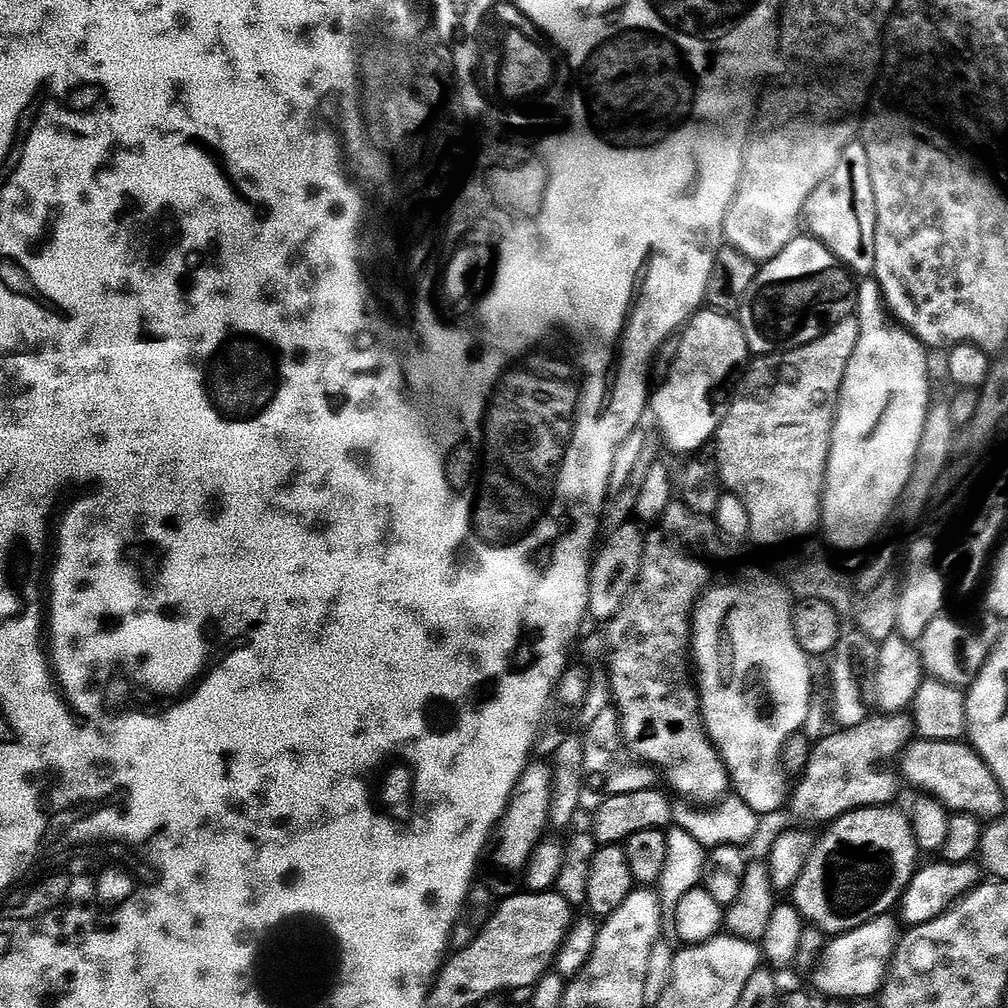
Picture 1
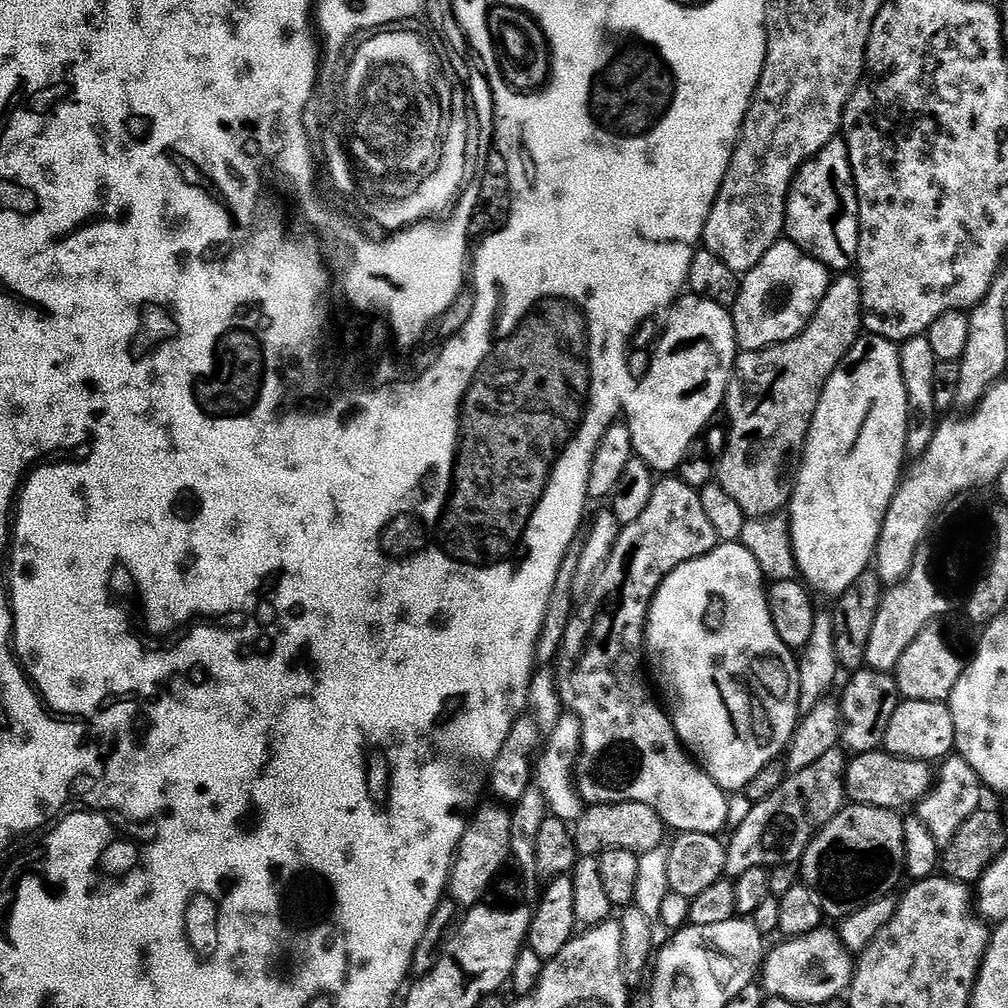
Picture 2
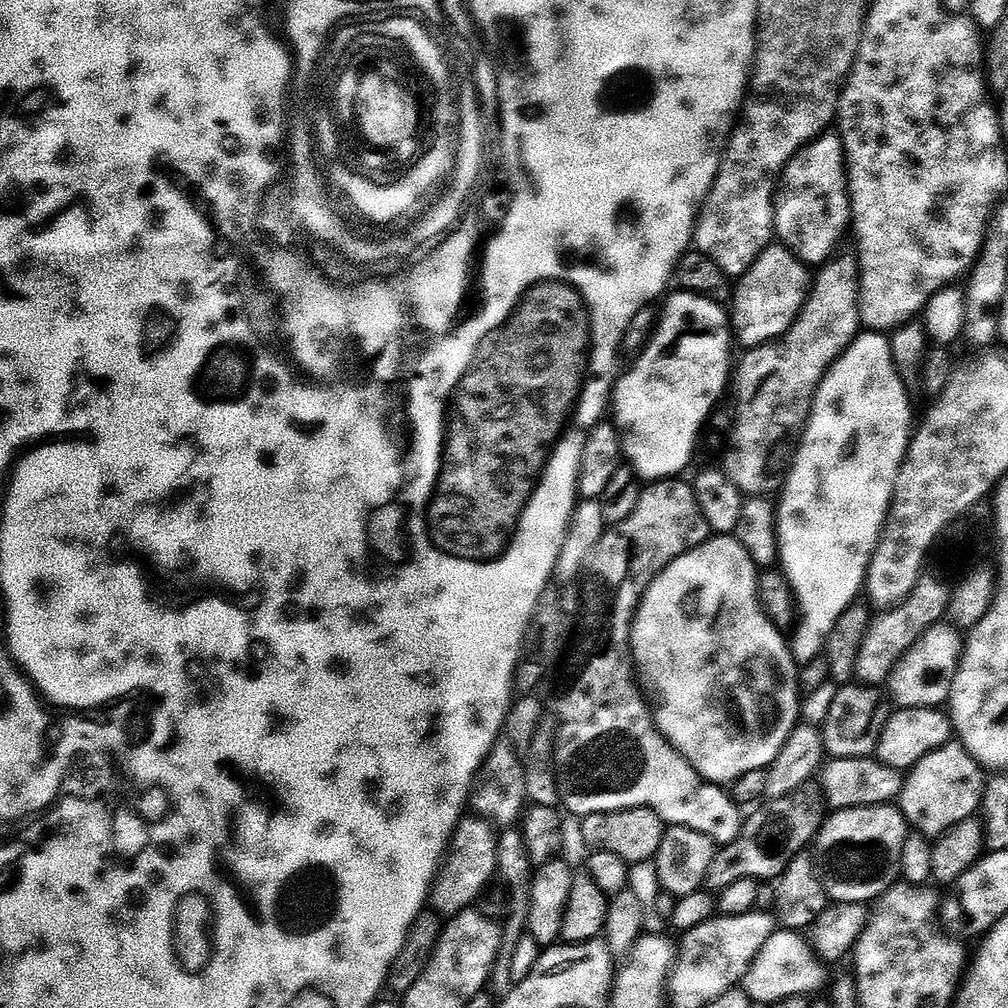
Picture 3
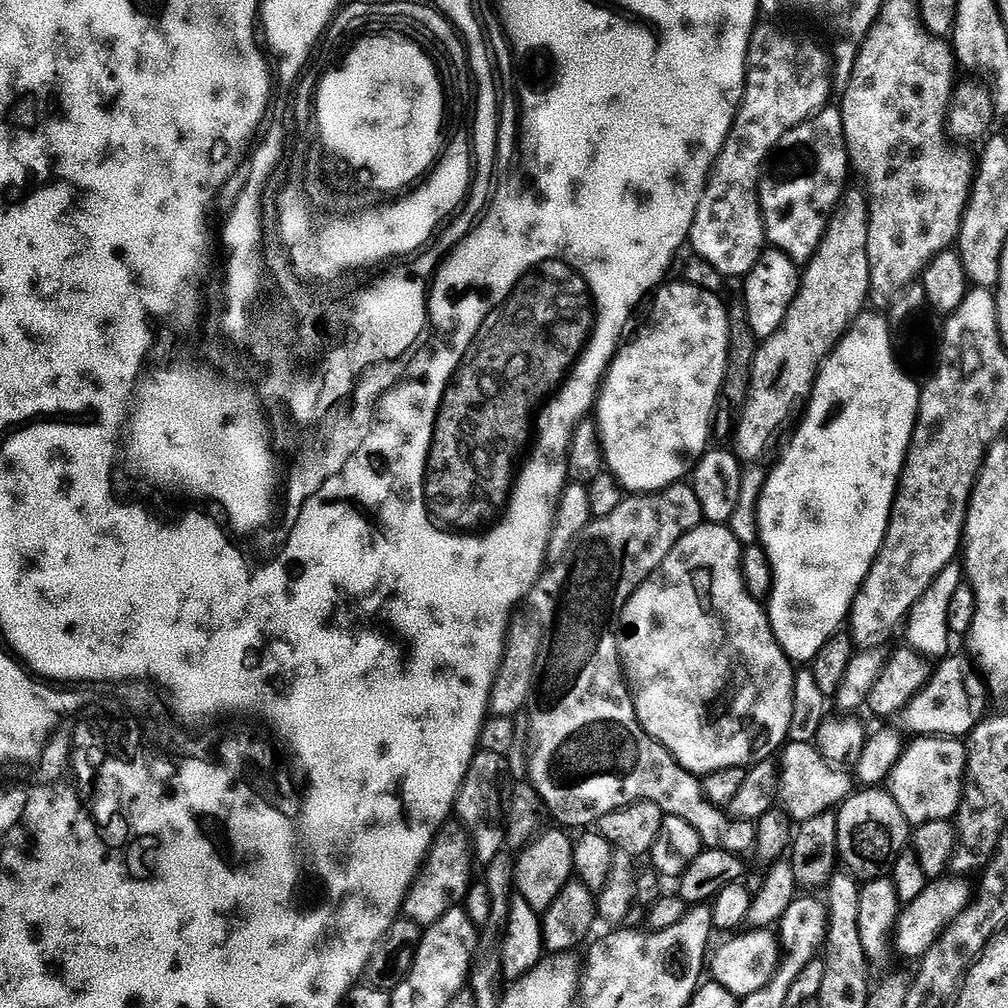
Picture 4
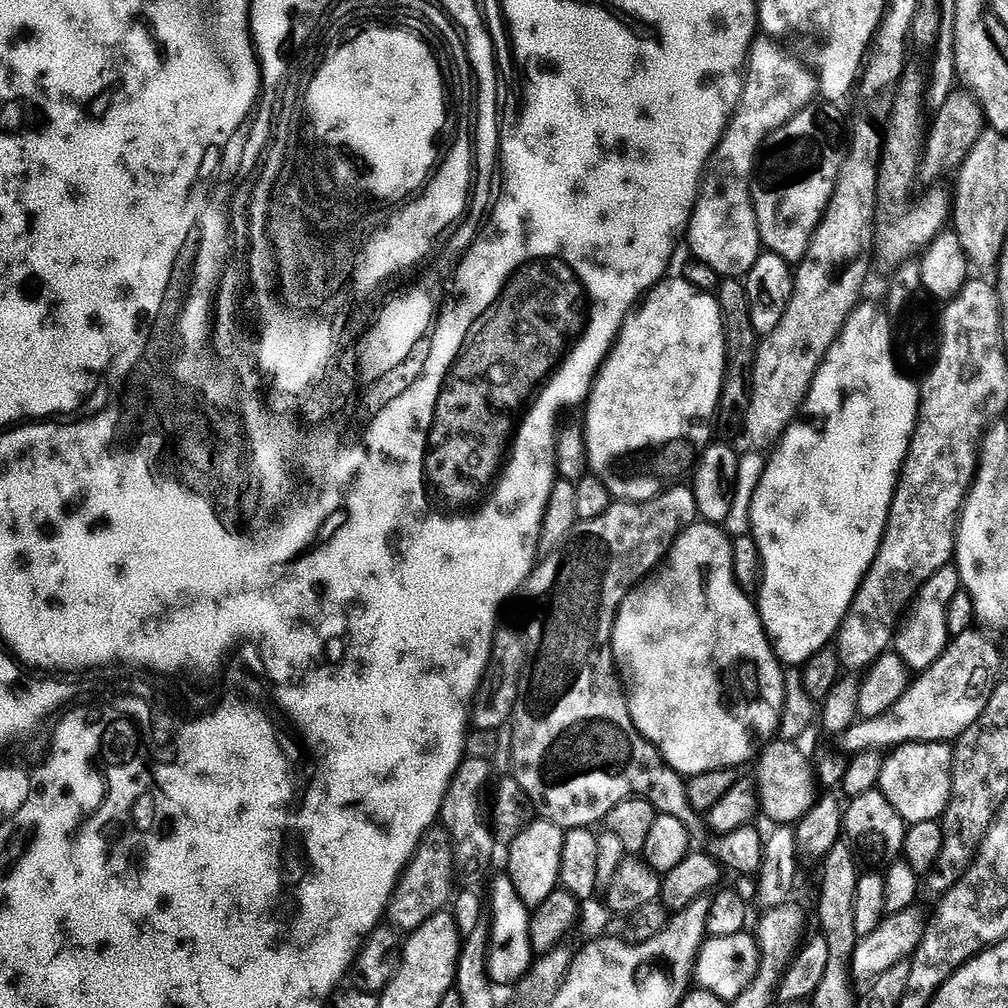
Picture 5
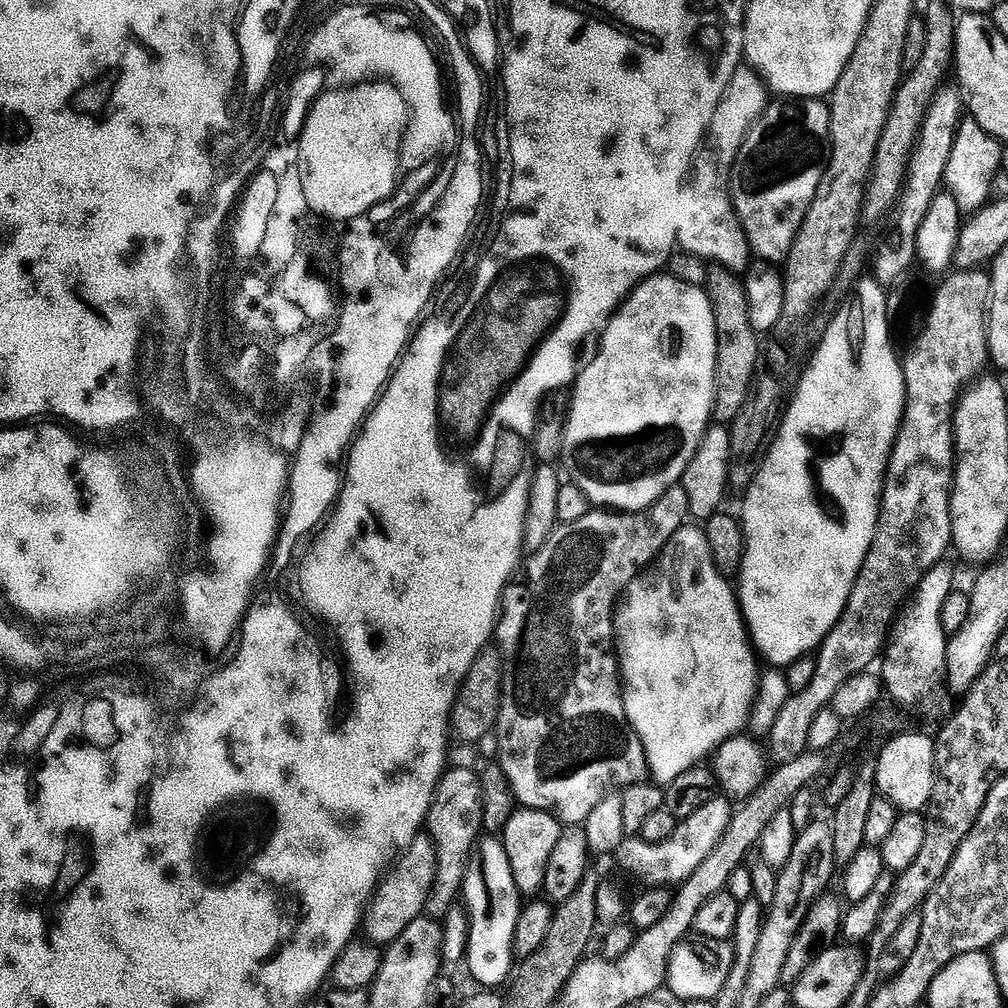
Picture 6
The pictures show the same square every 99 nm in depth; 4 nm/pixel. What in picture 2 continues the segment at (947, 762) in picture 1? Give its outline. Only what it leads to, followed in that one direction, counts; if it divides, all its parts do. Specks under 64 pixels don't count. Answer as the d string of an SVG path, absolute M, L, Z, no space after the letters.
M877 750L853 755L846 766L846 796L853 804L865 804L875 808L904 810L907 804L919 805L934 787L934 772L922 760L907 760Z

